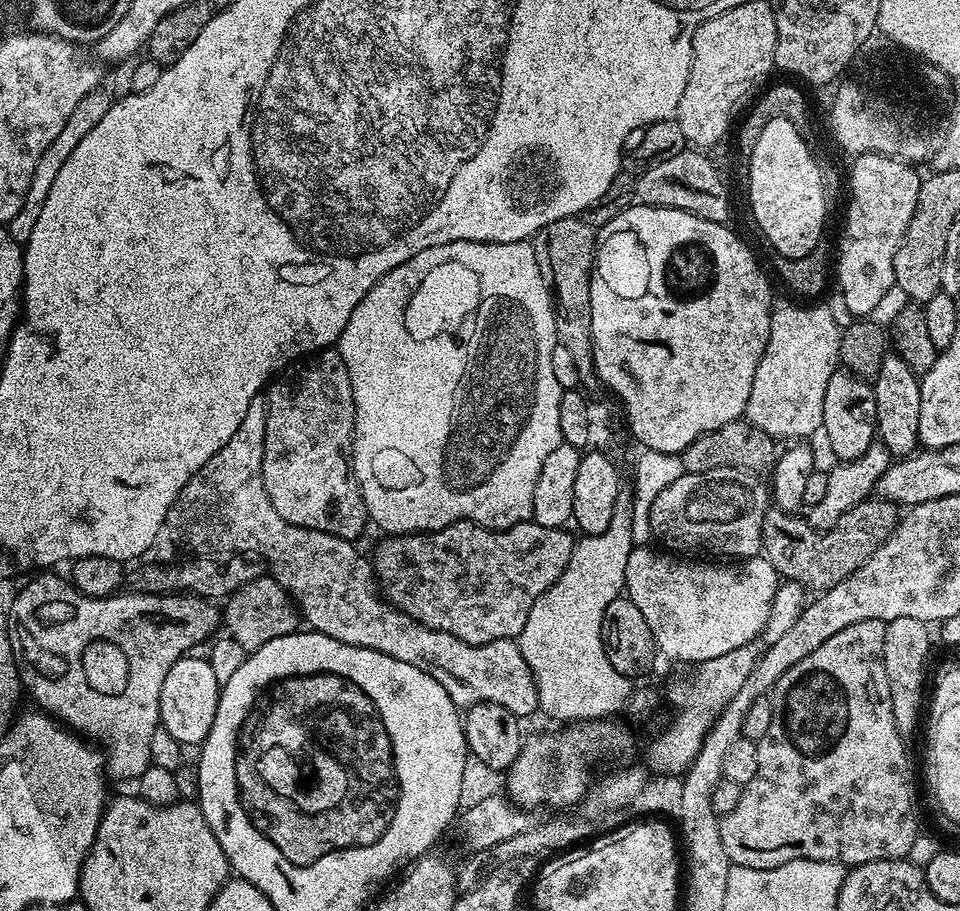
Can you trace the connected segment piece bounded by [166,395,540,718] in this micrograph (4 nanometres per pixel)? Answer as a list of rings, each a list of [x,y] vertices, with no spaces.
[[[258,395],[254,398],[254,402],[250,402],[250,410],[246,410],[246,418],[242,418],[242,426],[238,426],[238,430],[234,430],[234,438],[230,438],[230,442],[226,442],[226,446],[222,446],[222,450],[218,450],[218,454],[214,454],[214,458],[210,458],[210,462],[206,462],[206,466],[202,466],[202,470],[198,470],[198,474],[194,474],[194,478],[190,478],[190,482],[186,482],[182,494],[178,494],[174,506],[170,506],[166,528],[167,531],[172,531],[173,538],[176,539],[182,547],[189,548],[189,553],[198,556],[243,554],[249,558],[259,558],[266,565],[266,568],[266,563],[268,563],[269,569],[267,568],[267,571],[270,573],[272,579],[278,581],[281,586],[288,591],[288,595],[292,597],[302,617],[303,623],[307,625],[311,631],[326,634],[338,642],[356,644],[359,648],[378,650],[390,658],[398,658],[398,662],[406,662],[410,666],[418,666],[418,670],[430,674],[430,678],[434,678],[434,682],[438,682],[438,686],[442,686],[442,690],[446,690],[446,694],[450,694],[450,698],[455,702],[457,709],[463,710],[478,702],[498,702],[498,706],[506,706],[506,710],[510,710],[510,714],[521,718],[527,718],[532,711],[535,713],[537,709],[539,709],[540,703],[538,702],[536,680],[532,676],[530,666],[526,666],[526,658],[522,658],[520,645],[516,640],[499,640],[498,642],[490,642],[489,644],[467,644],[458,638],[454,638],[454,634],[446,634],[445,632],[430,630],[426,626],[422,626],[414,618],[410,618],[406,613],[398,611],[392,604],[389,604],[383,595],[377,594],[378,577],[372,567],[372,563],[367,555],[363,556],[363,554],[356,549],[357,545],[353,543],[353,541],[343,540],[334,534],[326,534],[325,532],[311,532],[309,528],[294,526],[290,522],[286,522],[282,518],[282,514],[278,514],[278,510],[274,510],[274,506],[266,494],[266,486],[262,482],[262,450],[264,449],[265,442],[266,400],[263,395]]]

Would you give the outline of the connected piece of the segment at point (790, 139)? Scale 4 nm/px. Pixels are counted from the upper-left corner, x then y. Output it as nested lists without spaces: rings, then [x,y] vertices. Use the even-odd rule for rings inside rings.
[[[774,118],[766,122],[758,142],[754,142],[748,160],[748,200],[752,203],[752,216],[768,239],[776,256],[802,258],[821,247],[820,235],[824,232],[824,219],[828,216],[828,200],[824,197],[824,176],[804,141],[805,133],[786,118]]]

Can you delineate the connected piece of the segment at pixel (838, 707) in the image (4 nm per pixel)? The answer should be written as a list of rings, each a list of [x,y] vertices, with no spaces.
[[[867,620],[854,622],[854,626],[846,626],[846,630],[838,630],[834,638],[826,638],[826,642],[822,642],[818,650],[806,654],[802,662],[794,662],[794,666],[790,666],[790,670],[786,670],[786,674],[782,674],[772,687],[770,730],[766,730],[764,737],[756,741],[758,770],[754,778],[750,778],[750,782],[741,787],[738,806],[734,806],[730,814],[720,817],[722,847],[733,865],[766,870],[795,860],[836,862],[845,866],[879,860],[901,861],[907,857],[910,846],[914,846],[914,838],[921,835],[920,816],[916,813],[916,780],[912,777],[912,764],[904,753],[905,737],[901,736],[894,722],[894,706],[890,706],[890,682],[886,678],[886,666],[882,662],[884,625],[885,621],[882,620]]]

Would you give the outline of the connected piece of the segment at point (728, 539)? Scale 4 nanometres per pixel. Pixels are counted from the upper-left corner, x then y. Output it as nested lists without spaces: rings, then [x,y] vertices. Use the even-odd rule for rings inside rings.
[[[743,468],[685,472],[682,478],[670,482],[670,486],[666,486],[666,490],[654,498],[654,506],[650,506],[650,526],[655,543],[676,554],[699,554],[704,558],[747,558],[761,555],[762,522],[764,515],[770,511],[770,492],[765,481],[763,484],[760,479],[759,475]]]

